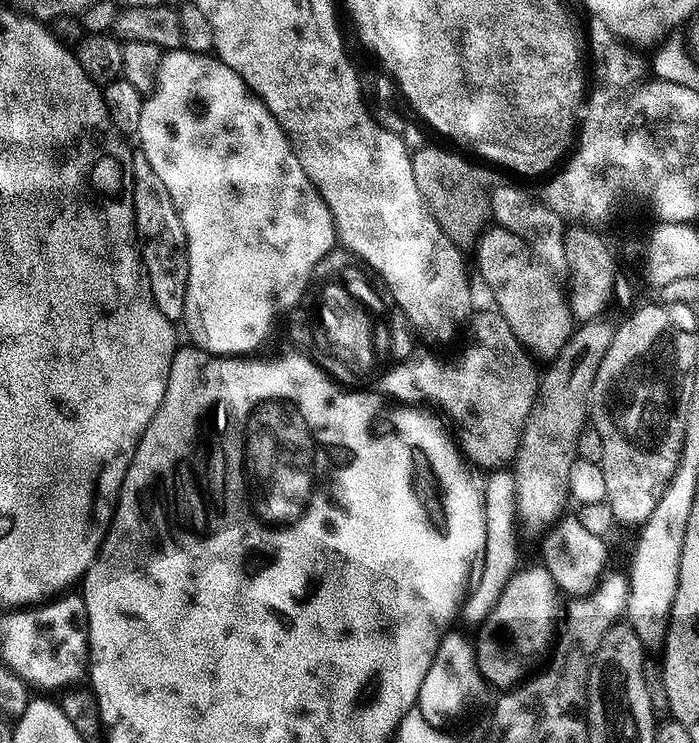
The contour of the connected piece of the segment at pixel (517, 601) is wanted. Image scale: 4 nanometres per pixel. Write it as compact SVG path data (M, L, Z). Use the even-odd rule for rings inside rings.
M543 566L523 568L515 571L506 583L497 605L478 628L477 636L474 636L478 670L491 687L493 684L499 690L515 688L525 679L524 671L544 651L544 655L549 651L562 612L561 593L547 570Z

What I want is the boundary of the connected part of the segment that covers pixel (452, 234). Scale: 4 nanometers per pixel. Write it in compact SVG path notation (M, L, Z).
M420 148L412 152L412 169L414 182L418 182L418 190L446 238L452 240L460 250L467 250L468 247L471 249L490 224L490 196L487 191L480 189L471 166L458 153L451 152L448 148Z

